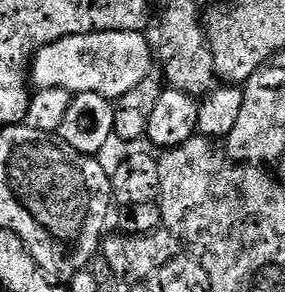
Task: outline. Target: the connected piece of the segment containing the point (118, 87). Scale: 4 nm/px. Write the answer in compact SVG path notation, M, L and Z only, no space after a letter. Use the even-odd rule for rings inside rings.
M93 31L91 35L73 35L66 40L61 39L44 49L40 49L32 60L28 71L28 79L38 89L68 89L77 94L98 94L111 101L117 101L122 95L128 94L136 85L145 79L152 68L152 52L149 38L142 31ZM66 47L78 50L78 59L70 55L66 59Z

